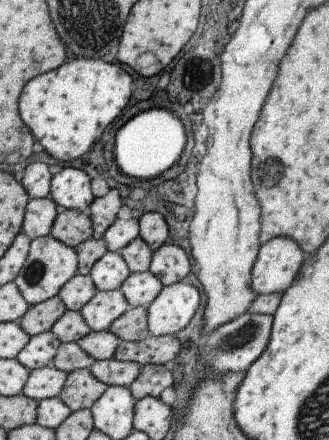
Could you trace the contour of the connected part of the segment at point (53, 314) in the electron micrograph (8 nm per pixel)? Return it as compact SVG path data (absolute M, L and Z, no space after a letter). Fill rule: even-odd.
M56 295L40 303L28 306L23 316L18 320L18 325L24 333L33 336L48 332L54 322L64 313L65 305Z

